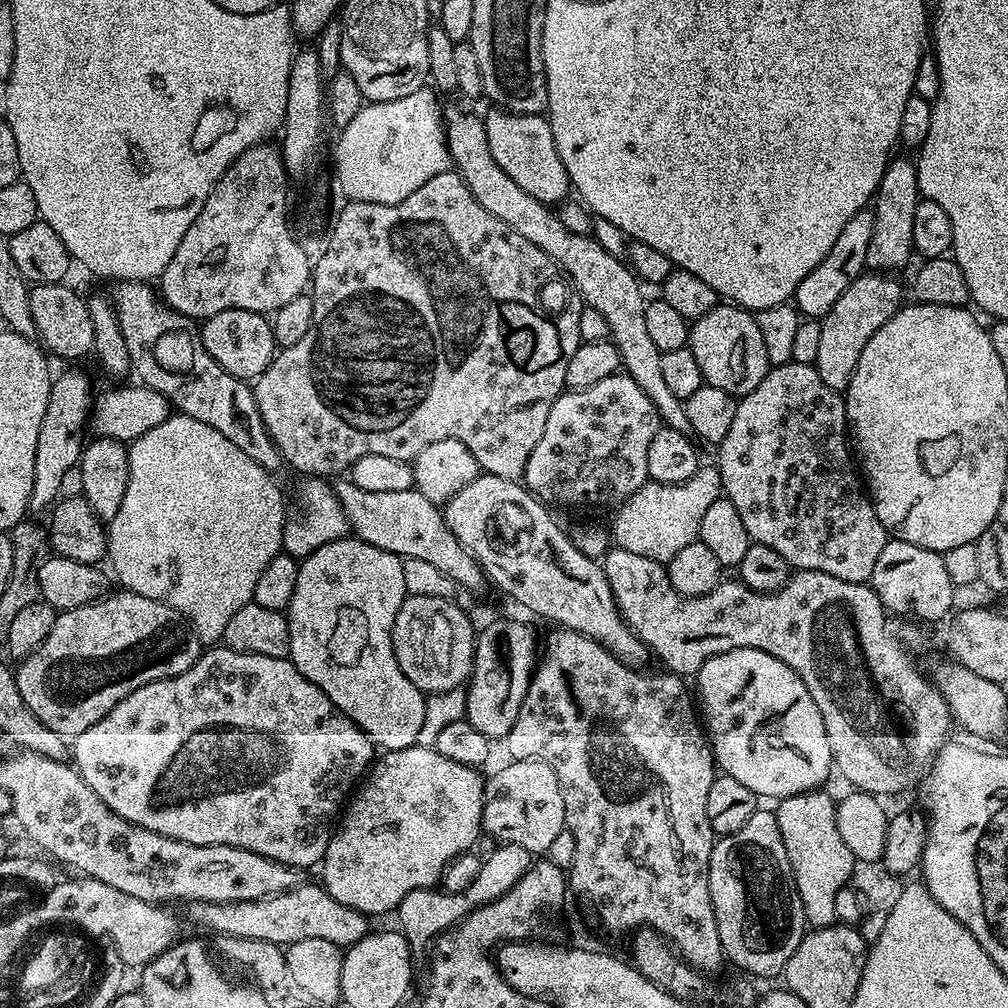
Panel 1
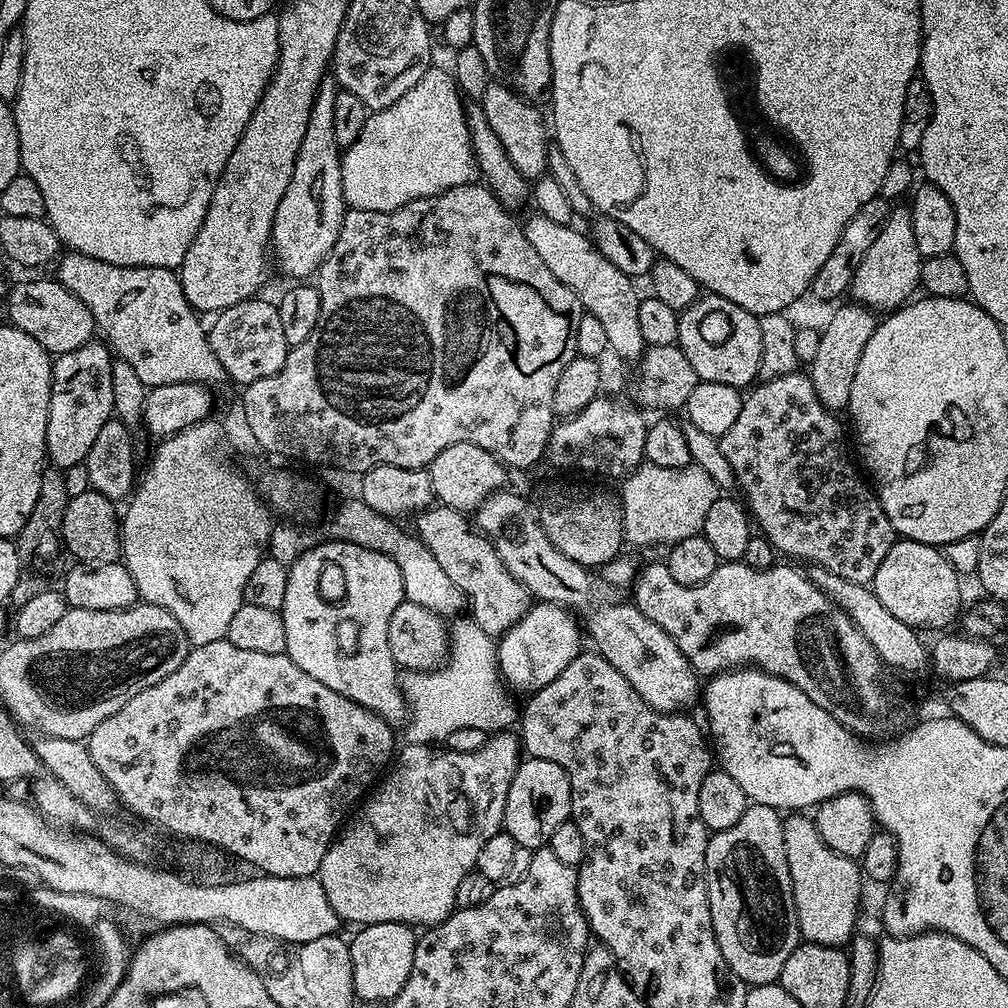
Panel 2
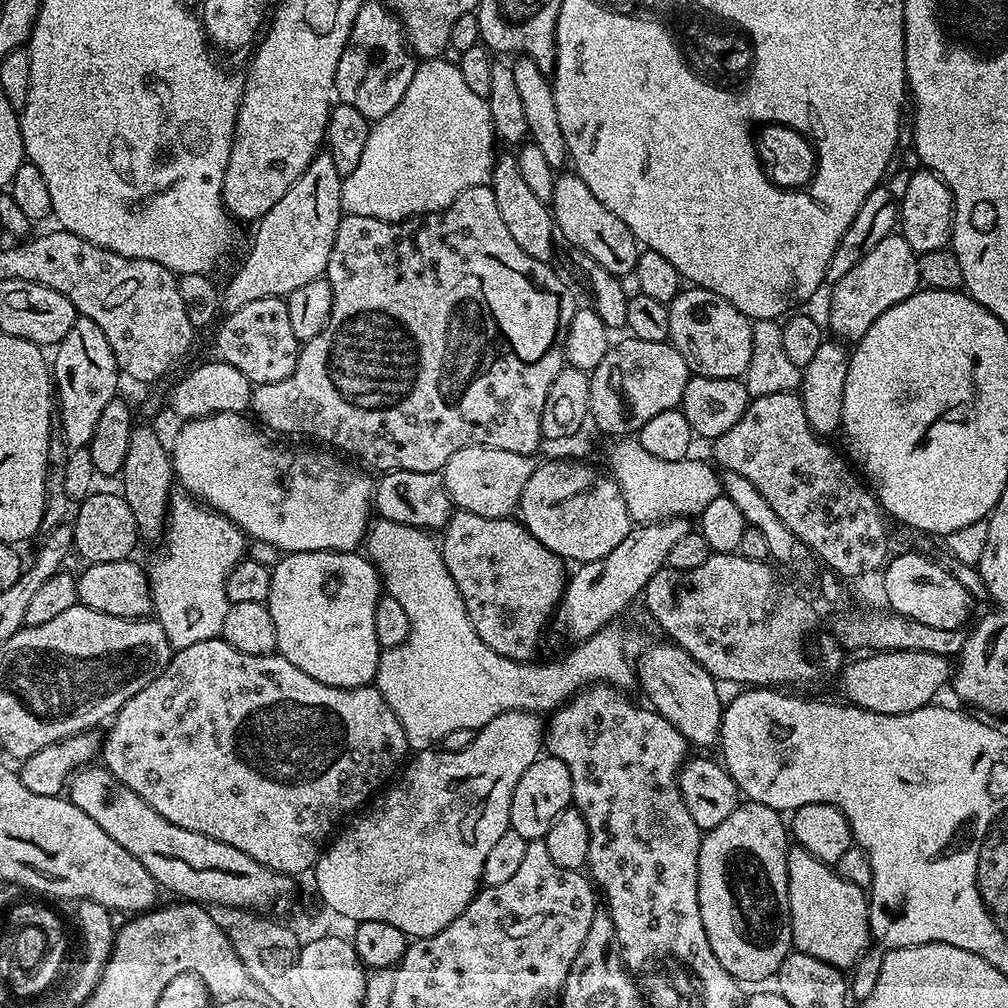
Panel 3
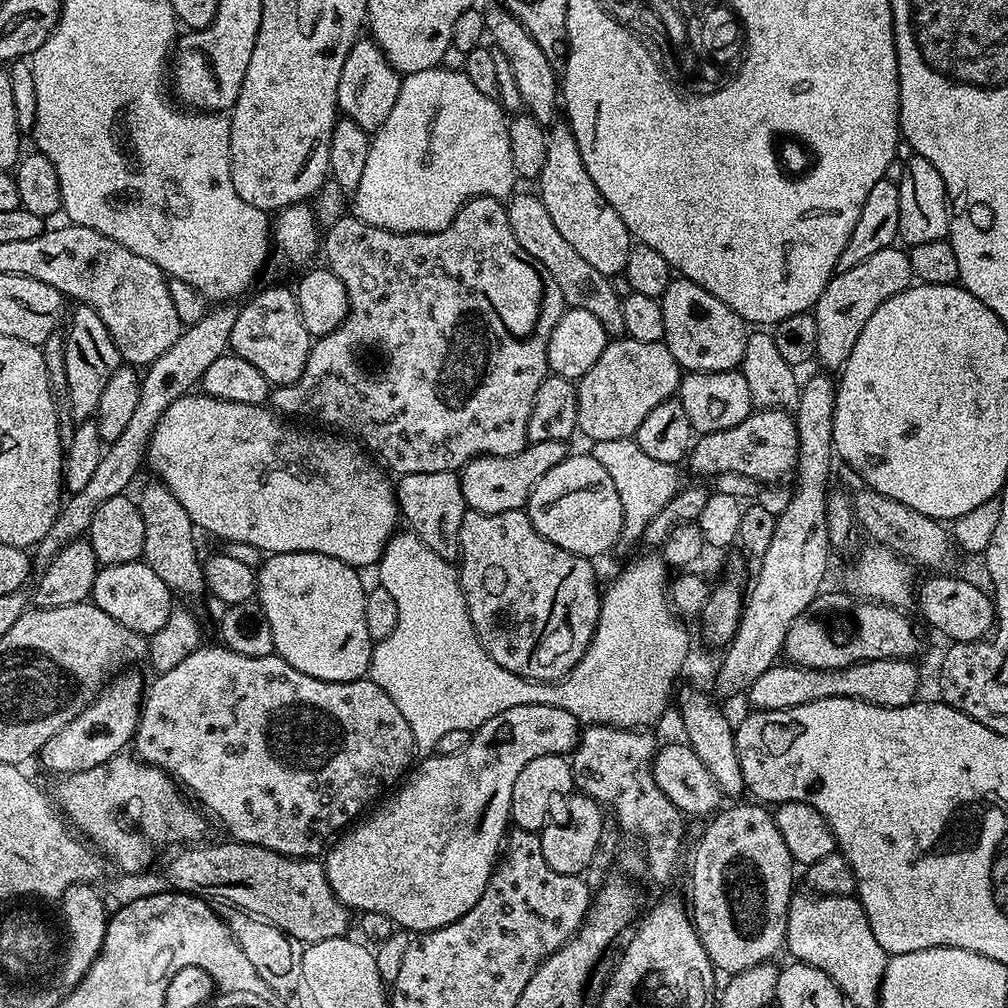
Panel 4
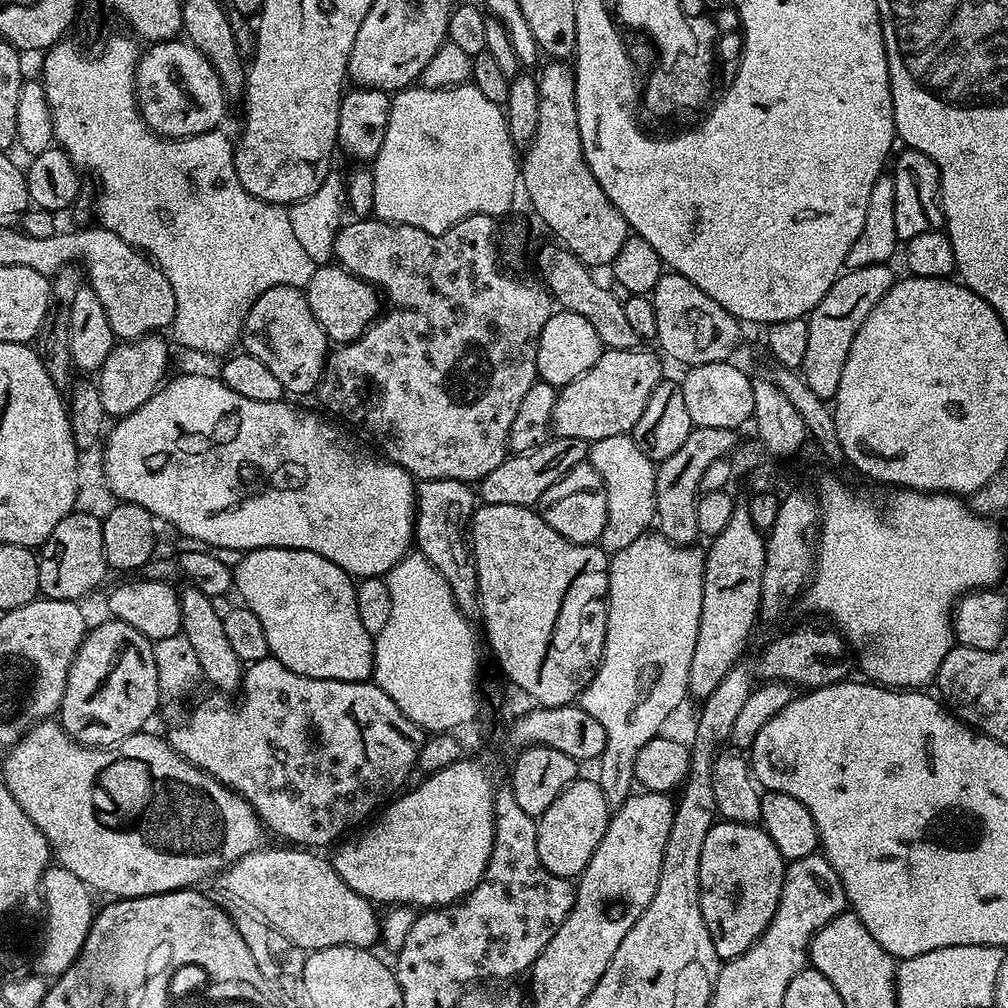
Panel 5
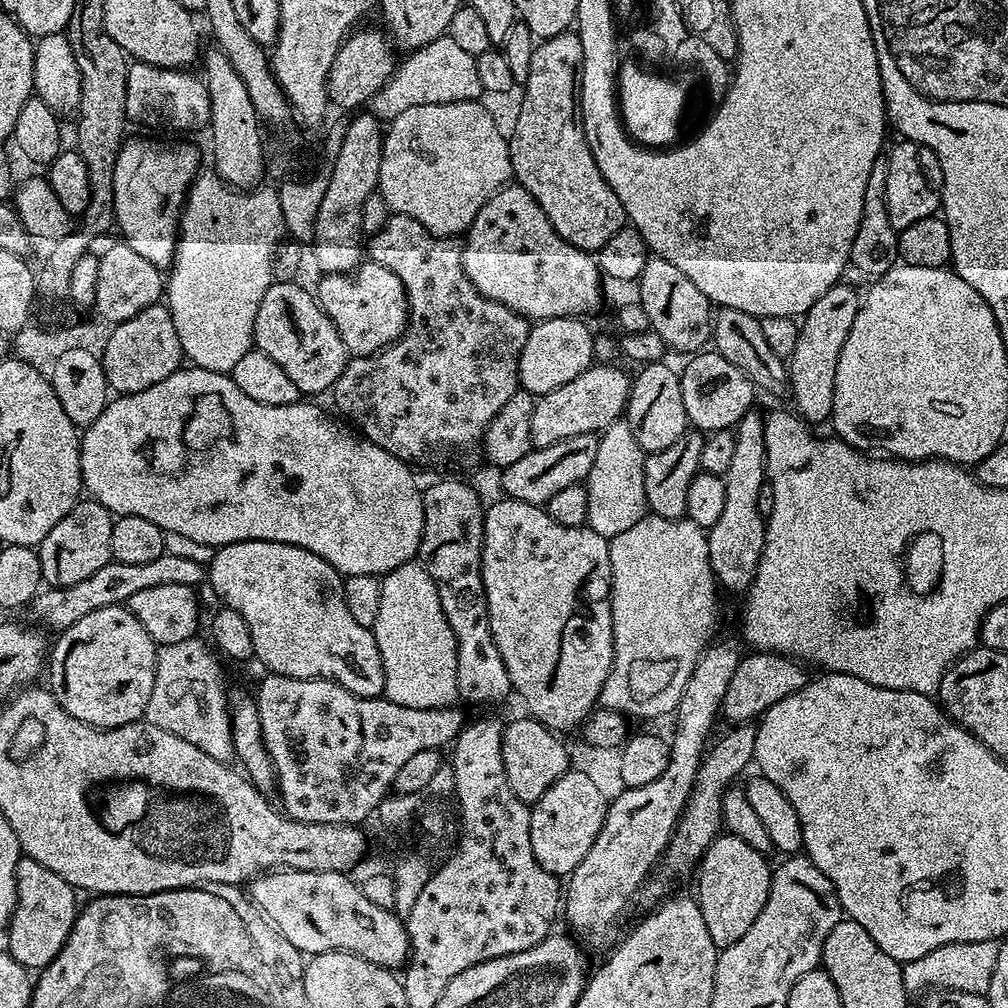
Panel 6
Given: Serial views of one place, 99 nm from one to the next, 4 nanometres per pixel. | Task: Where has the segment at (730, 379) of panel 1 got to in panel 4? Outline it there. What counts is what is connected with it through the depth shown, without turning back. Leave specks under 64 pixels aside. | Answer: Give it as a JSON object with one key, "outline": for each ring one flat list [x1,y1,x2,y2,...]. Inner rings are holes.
{"outline":[[683,278,671,280,659,301,662,306,662,318,666,322,663,343,667,344,670,354,674,354,681,369,688,372,731,372,739,369,746,354,746,338,750,328,741,316,734,314,734,310,726,306,726,302,714,298,714,294,702,290,702,286]]}

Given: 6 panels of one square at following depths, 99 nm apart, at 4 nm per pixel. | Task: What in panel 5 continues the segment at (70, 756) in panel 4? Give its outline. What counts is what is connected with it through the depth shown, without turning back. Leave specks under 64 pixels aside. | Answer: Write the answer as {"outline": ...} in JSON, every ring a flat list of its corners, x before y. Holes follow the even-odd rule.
{"outline":[[111,618,87,631,67,674,58,722,85,747,112,747,141,731,162,702,153,641]]}

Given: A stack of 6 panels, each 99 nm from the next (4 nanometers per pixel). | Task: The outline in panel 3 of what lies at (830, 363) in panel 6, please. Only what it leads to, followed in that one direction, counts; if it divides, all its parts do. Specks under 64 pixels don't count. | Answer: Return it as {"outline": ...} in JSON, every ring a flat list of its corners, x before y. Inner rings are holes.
{"outline":[[893,234,882,238,882,242,878,242,878,246,874,250,870,250,870,254,866,254,866,258,862,258,862,262,858,262,858,266,854,266,854,270,850,270,850,274,846,274,846,278,842,278,837,284,831,285,832,297,828,300,828,324,832,327,831,335,839,338,841,341,858,342,866,334,866,330,870,330,870,326,874,326,874,322,880,315,885,312,891,304,902,302,906,298,910,298,921,287,920,275,918,274,918,253,912,249,910,242,906,242,904,237,899,234]]}

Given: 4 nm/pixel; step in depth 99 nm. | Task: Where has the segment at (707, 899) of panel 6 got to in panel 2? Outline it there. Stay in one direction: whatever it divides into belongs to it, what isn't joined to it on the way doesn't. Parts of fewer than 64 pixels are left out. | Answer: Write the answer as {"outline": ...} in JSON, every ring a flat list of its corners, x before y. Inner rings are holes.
{"outline":[[749,803,748,809,730,826,721,832,714,832,709,835,706,846,706,882,708,883,708,897,710,898,710,918,714,922,714,934,718,938,718,950,722,950,722,958,742,978,744,983,753,986,758,984,775,984,780,979,782,966,786,966,786,958,790,958,793,950,800,945,800,927,798,926,798,914,794,906,794,894,792,893,792,883,790,882,790,866,786,866,786,846,784,845,784,820,777,809,761,804]]}

